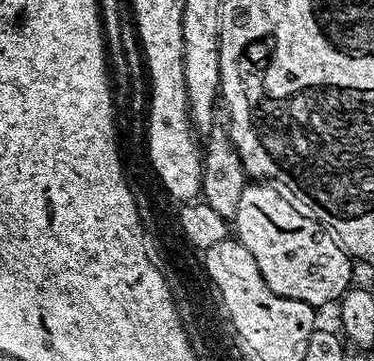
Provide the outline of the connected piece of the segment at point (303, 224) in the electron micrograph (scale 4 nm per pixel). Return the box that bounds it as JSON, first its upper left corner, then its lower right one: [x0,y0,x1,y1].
[234,181,353,309]

